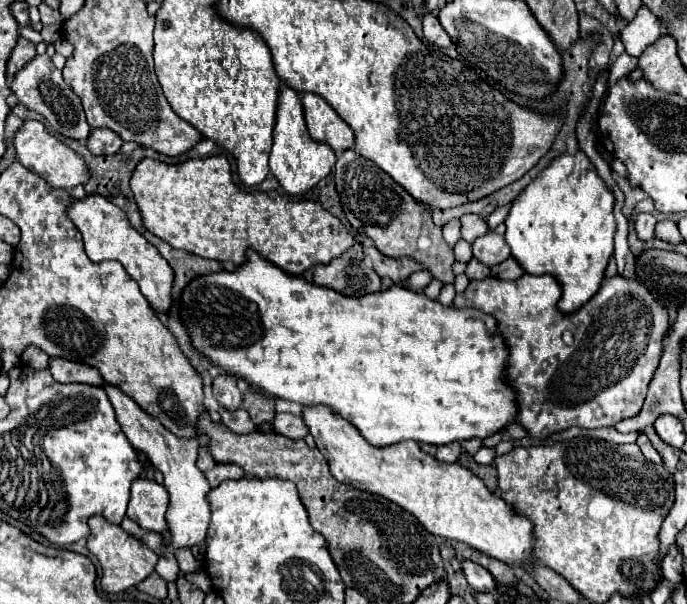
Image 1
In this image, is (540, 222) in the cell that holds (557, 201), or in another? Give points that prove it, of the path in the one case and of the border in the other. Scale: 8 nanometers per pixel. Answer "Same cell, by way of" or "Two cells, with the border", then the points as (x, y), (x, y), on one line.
Same cell, by way of (550, 213)

